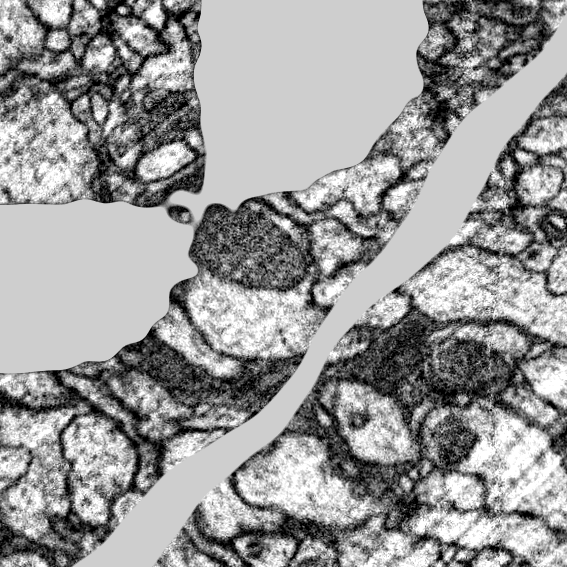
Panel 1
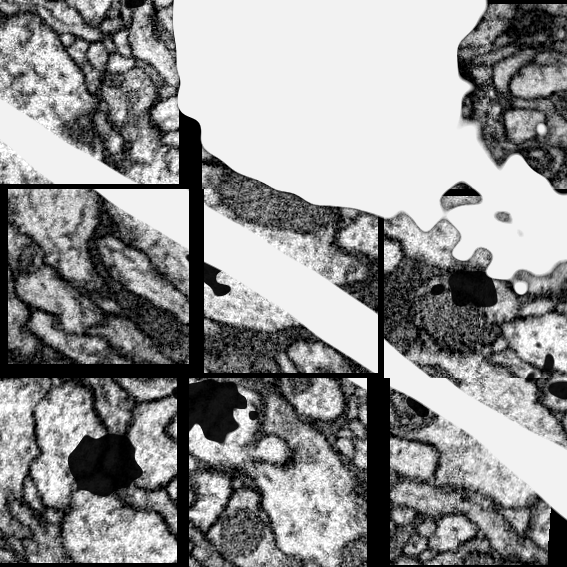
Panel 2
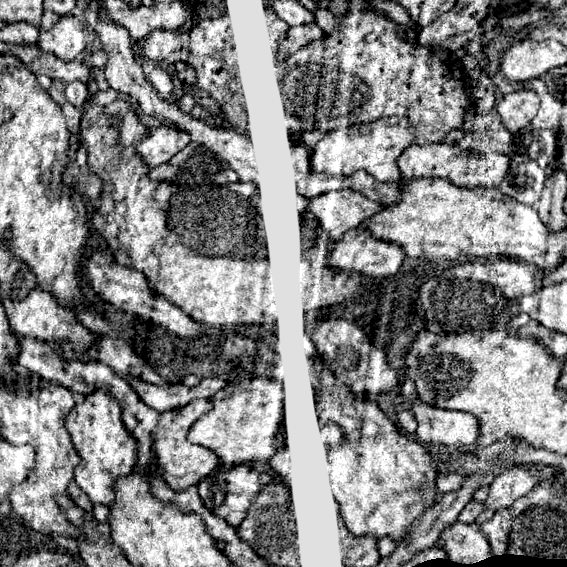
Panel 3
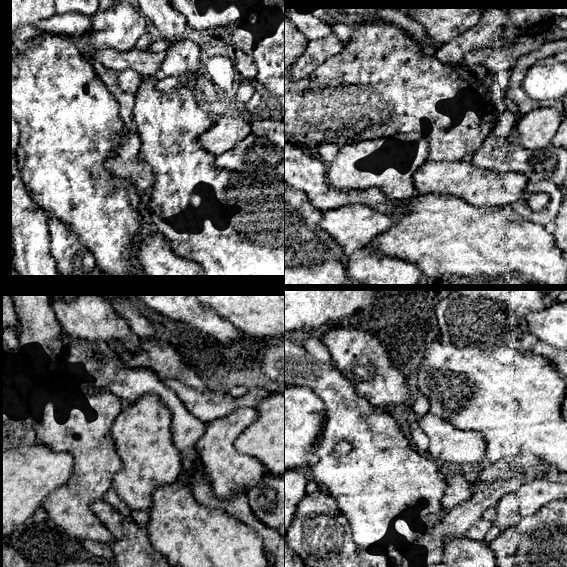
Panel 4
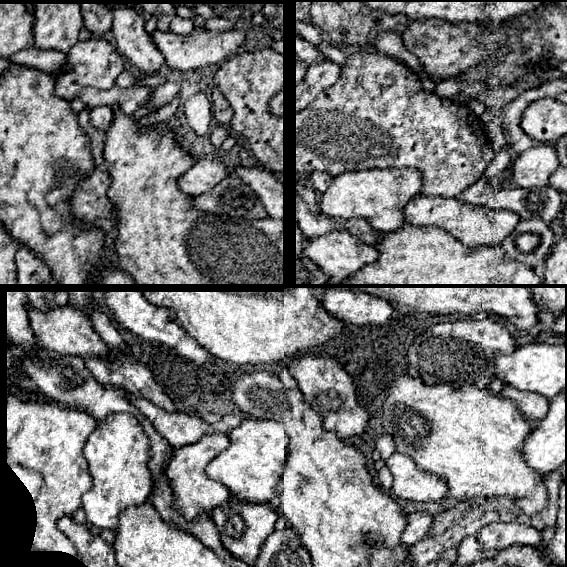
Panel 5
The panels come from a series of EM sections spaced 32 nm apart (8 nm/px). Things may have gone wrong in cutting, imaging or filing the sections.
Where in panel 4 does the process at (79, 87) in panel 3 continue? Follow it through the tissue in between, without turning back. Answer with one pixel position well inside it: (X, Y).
(130, 82)

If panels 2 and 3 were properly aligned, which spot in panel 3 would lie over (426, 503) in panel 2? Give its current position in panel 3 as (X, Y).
(476, 467)

